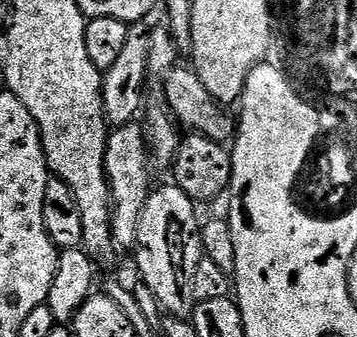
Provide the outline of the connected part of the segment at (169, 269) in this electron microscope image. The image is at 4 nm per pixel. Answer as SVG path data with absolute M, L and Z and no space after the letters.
M168 184L152 189L147 197L145 208L141 212L141 224L137 224L137 240L133 257L139 269L138 277L152 289L153 296L168 315L190 319L194 315L197 299L194 294L194 278L198 265L205 257L203 252L203 236L201 233L201 217L197 211L197 203L181 189L180 186Z

